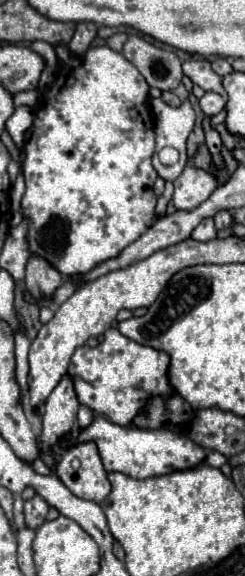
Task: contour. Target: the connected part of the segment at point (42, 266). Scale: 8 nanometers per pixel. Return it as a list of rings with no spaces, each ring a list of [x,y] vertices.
[[[32,254],[26,264],[26,288],[34,298],[52,296],[52,292],[62,284],[62,274],[42,256]]]

